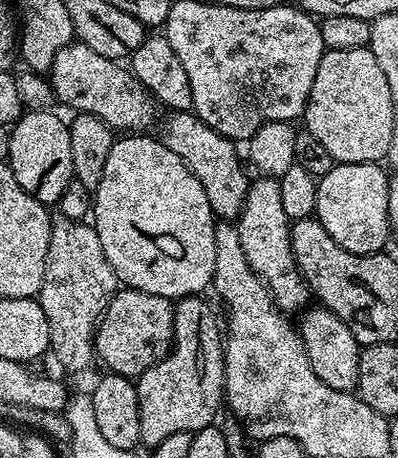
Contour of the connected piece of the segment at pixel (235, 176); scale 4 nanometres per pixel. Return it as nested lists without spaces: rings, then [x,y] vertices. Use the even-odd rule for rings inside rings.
[[[172,111],[168,116],[171,117],[164,122],[161,133],[163,145],[173,150],[177,158],[186,162],[188,170],[195,175],[197,182],[201,182],[205,198],[209,198],[209,206],[216,217],[227,222],[234,221],[243,208],[249,183],[249,175],[247,176],[246,170],[243,169],[239,152],[235,149],[238,148],[236,141],[225,138],[217,134],[217,130],[205,126],[205,122],[201,122],[201,118],[195,115],[194,111]]]

